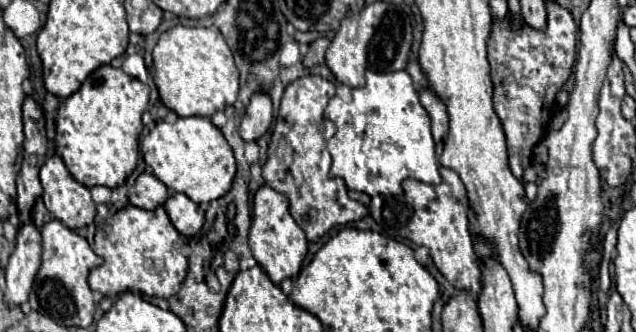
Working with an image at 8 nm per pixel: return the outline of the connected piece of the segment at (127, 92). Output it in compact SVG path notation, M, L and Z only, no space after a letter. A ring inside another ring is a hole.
M103 65L59 107L55 145L69 173L85 187L119 187L133 173L139 157L141 115L148 110L149 87L127 75L123 69Z

